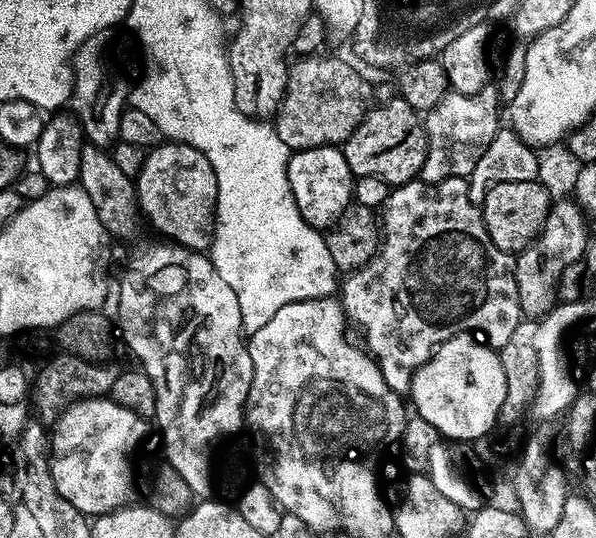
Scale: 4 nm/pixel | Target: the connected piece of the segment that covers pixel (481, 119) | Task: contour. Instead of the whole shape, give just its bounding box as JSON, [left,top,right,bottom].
[420,82,500,183]

